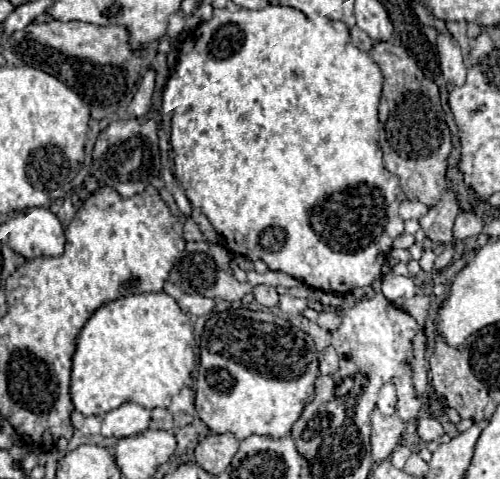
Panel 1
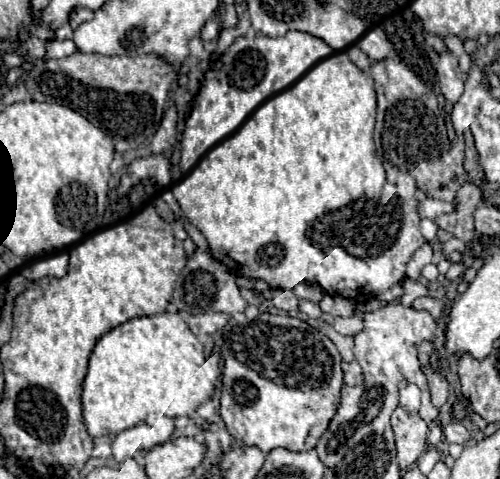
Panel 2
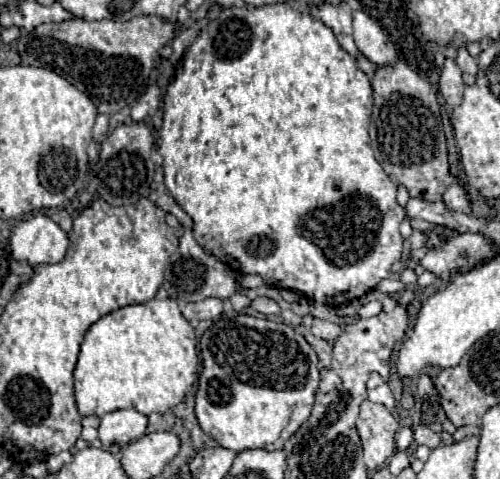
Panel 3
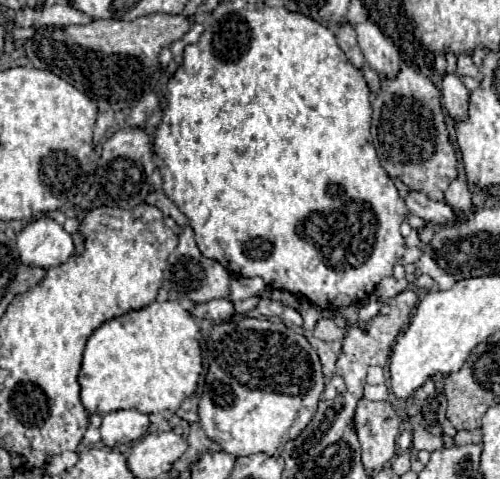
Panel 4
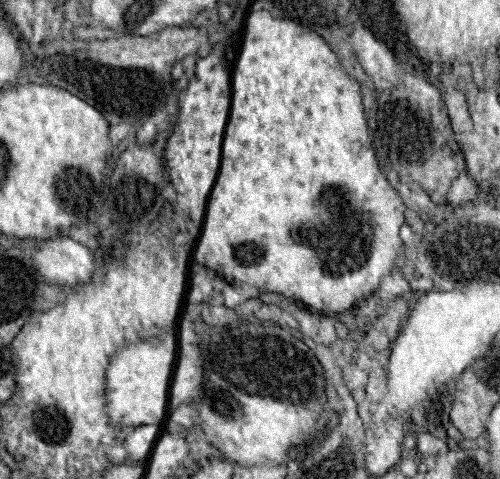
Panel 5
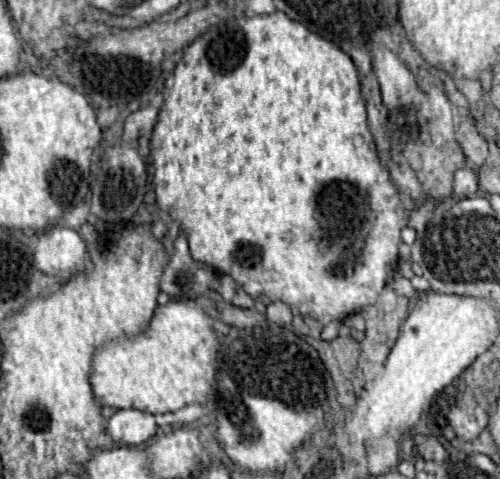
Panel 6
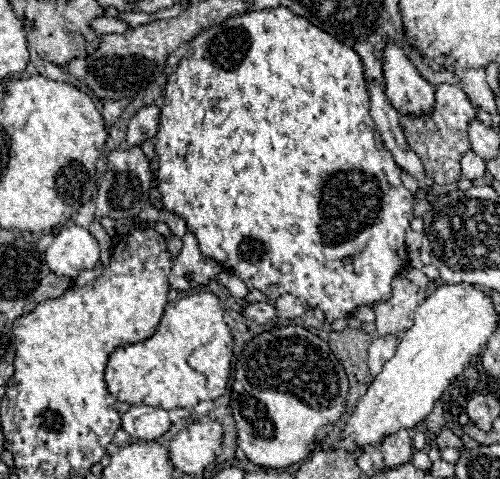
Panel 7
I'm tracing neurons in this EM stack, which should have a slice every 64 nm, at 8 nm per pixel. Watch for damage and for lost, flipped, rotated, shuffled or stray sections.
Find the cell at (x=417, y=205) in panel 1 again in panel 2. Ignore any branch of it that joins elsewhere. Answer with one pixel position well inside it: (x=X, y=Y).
(x=430, y=209)

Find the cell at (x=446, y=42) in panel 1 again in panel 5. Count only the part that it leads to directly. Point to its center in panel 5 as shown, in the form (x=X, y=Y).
(x=458, y=107)

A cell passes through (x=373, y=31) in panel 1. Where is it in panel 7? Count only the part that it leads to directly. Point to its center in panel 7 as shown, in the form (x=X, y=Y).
(x=407, y=92)

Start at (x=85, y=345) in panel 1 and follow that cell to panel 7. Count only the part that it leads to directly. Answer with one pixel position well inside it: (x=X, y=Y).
(x=189, y=360)

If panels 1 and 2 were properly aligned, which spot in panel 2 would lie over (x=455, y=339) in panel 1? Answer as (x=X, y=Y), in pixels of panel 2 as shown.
(x=476, y=341)

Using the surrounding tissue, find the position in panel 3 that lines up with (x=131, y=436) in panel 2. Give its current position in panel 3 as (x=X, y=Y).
(x=116, y=419)

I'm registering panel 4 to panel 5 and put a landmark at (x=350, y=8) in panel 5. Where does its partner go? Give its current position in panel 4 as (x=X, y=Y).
(x=361, y=7)

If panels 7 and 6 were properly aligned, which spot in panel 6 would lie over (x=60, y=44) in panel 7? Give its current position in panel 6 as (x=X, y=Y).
(x=57, y=46)

